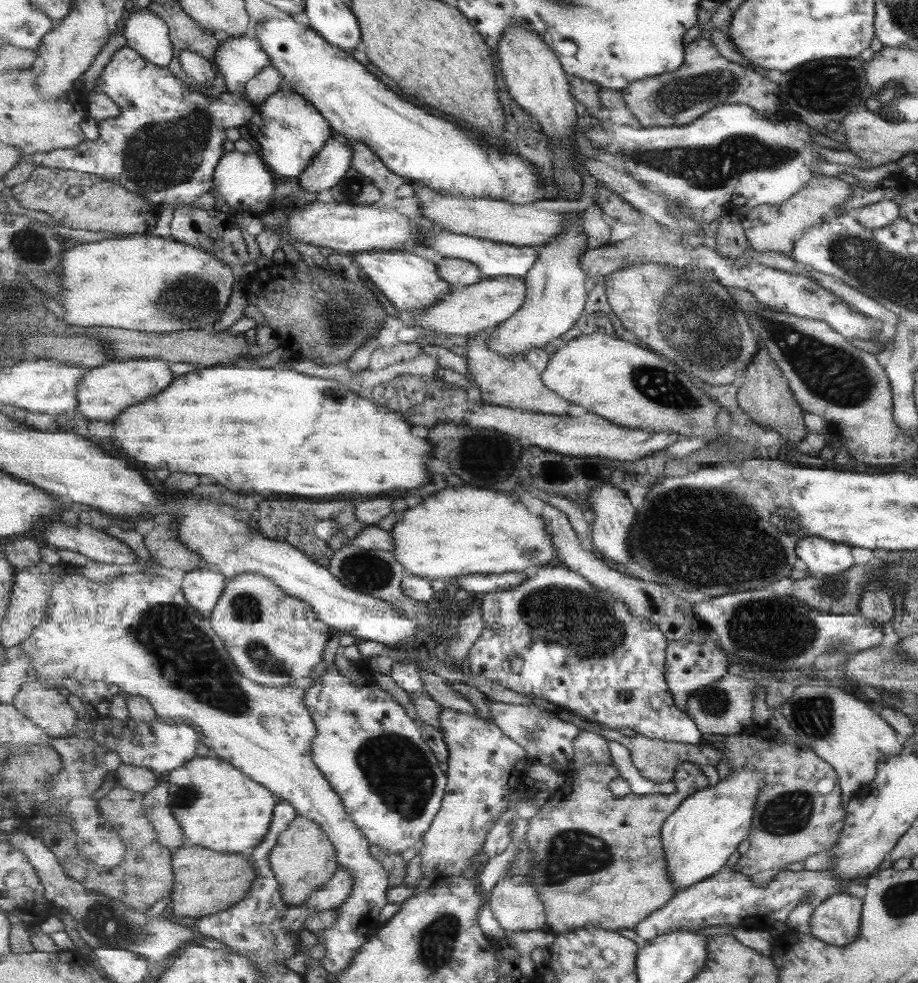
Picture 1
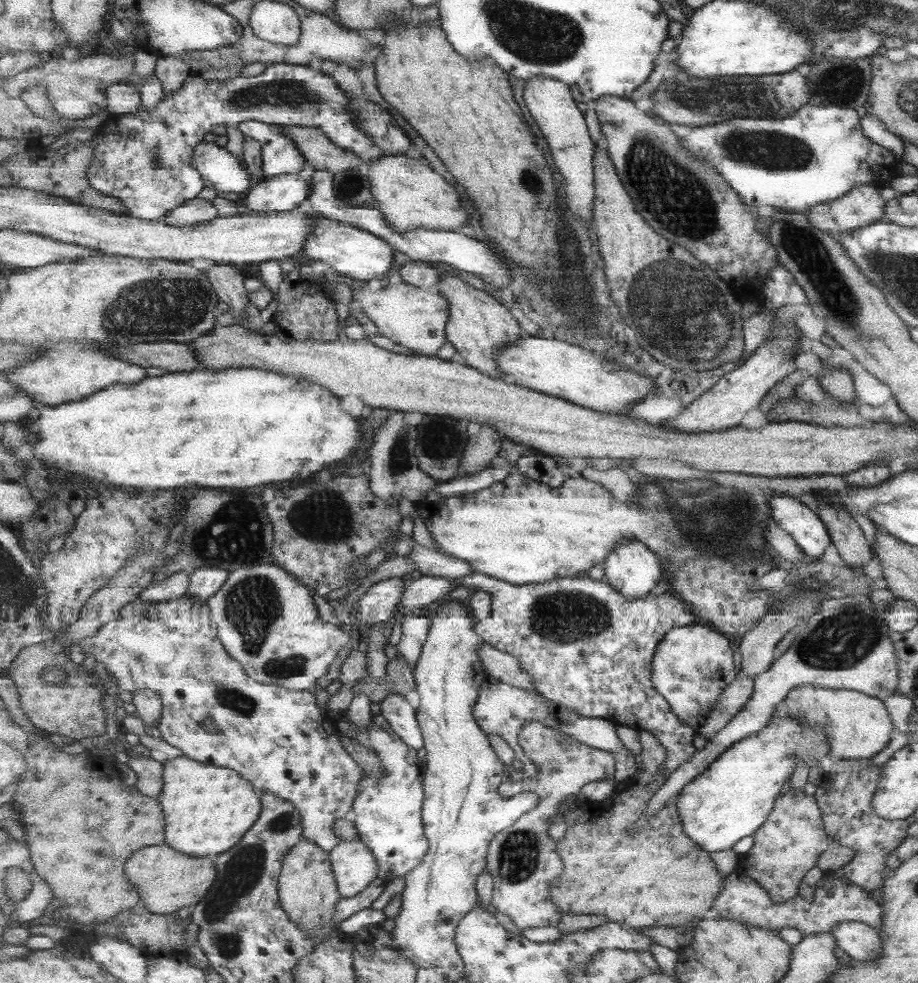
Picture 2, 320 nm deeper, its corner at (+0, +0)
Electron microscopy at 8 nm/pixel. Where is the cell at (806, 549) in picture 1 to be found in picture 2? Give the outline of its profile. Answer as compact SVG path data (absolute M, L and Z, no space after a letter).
M772 492L770 516L785 531L808 558L819 557L831 543L825 524L818 515L787 493Z

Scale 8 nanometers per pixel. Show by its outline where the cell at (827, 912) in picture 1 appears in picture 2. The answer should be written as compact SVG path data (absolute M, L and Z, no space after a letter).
M844 920L834 926L831 934L836 938L836 946L859 962L874 960L882 954L882 938L878 929L866 923Z

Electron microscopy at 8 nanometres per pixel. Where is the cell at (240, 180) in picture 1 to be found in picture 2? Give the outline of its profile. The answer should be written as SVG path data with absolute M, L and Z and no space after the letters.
M201 141L192 152L192 165L202 174L207 188L223 192L236 192L239 196L251 188L251 176L241 162L227 152L227 148Z

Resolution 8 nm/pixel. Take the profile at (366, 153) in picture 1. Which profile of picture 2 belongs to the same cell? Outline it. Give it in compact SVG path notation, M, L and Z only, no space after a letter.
M281 125L280 128L296 142L314 169L328 170L335 174L363 162L356 154L337 146L321 129L287 125Z

